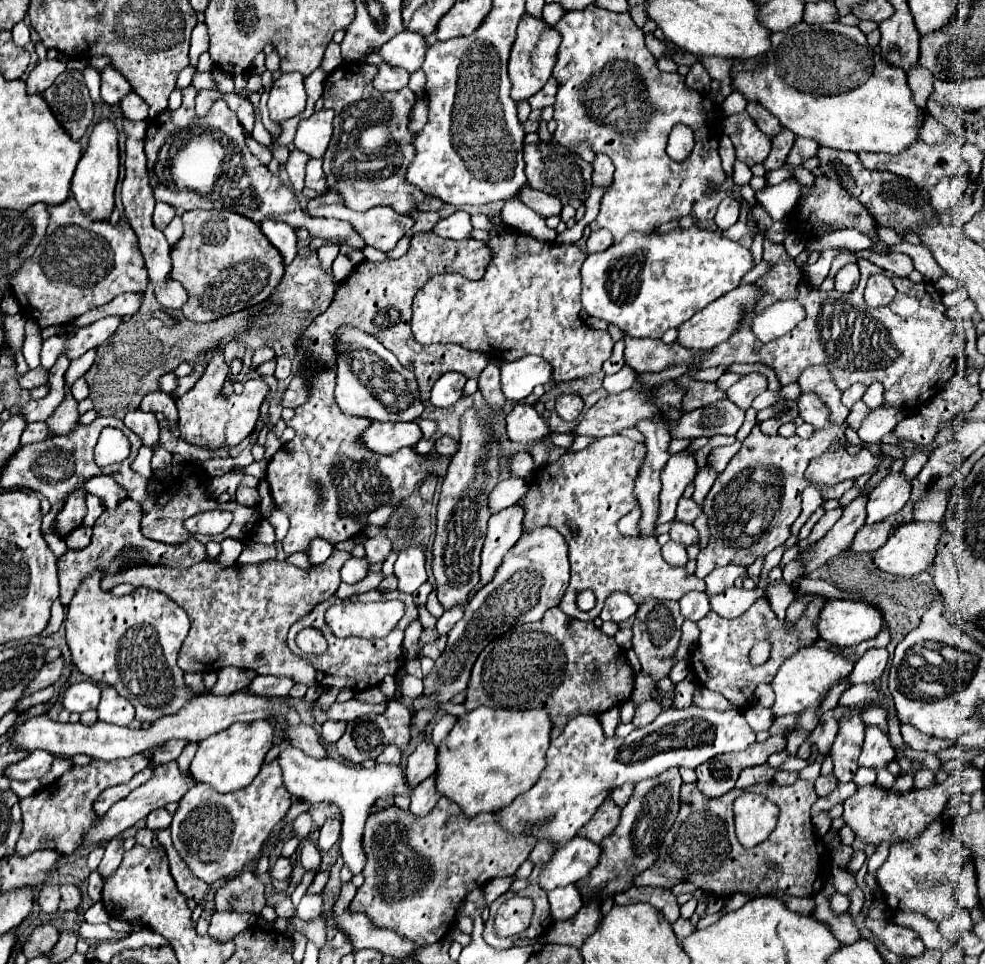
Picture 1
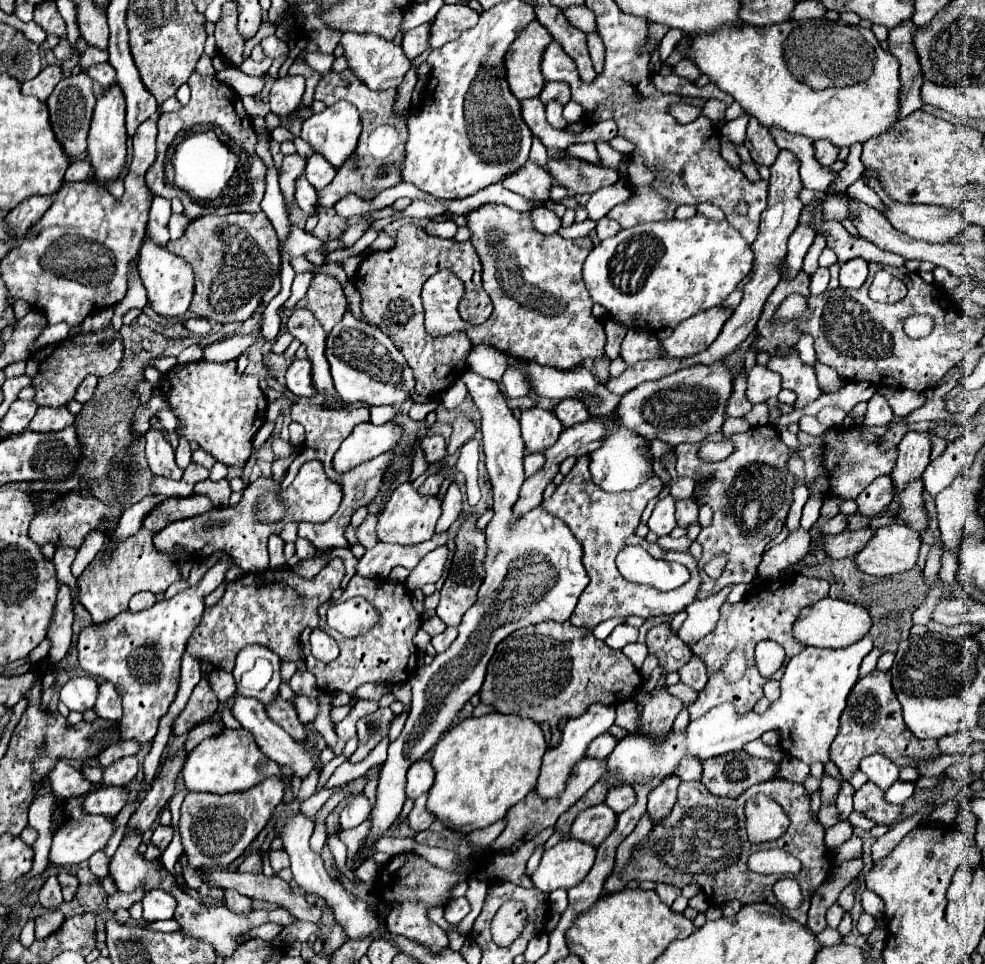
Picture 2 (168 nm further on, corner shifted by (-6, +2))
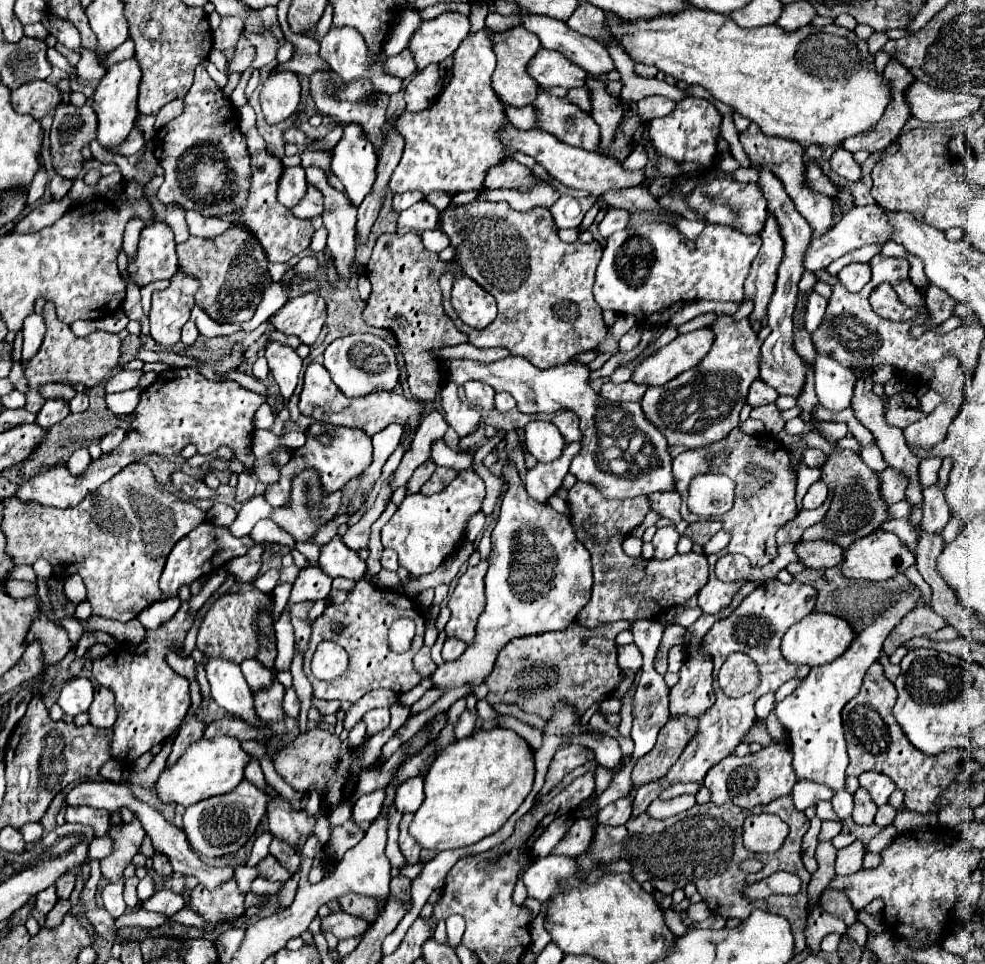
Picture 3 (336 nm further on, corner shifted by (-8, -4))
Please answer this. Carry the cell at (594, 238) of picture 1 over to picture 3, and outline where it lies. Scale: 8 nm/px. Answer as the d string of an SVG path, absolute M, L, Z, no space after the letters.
M609 209L605 219L599 223L599 233L603 237L609 237L611 233L625 229L627 221L629 221L629 213L627 211L623 211L623 209Z

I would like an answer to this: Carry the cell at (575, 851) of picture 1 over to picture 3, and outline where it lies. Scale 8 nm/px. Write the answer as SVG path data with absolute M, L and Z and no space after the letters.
M547 855L547 857L539 857L531 863L531 867L523 873L523 885L525 885L529 897L543 903L551 895L555 895L555 891L563 879L567 879L575 873L577 873L575 859Z

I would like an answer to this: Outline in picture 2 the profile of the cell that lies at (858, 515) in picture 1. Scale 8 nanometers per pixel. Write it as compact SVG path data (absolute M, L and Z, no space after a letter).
M889 475L877 477L877 481L873 481L869 489L865 489L855 501L857 501L857 515L861 517L873 517L881 513L893 501L893 485Z

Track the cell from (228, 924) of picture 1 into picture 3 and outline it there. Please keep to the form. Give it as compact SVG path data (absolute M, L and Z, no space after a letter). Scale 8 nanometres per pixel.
M235 865L235 879L237 879L237 883L239 883L239 889L241 891L249 891L249 887L251 887L251 883L253 883L253 879L257 877L257 871L255 871L255 867L245 867L245 865Z

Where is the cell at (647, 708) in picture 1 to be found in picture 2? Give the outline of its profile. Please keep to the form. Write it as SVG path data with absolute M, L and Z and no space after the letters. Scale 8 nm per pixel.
M627 701L627 703L623 703L621 707L617 707L615 725L627 729L629 733L633 733L633 731L639 729L639 725L641 725L641 715L639 715L639 711L637 711L635 701Z

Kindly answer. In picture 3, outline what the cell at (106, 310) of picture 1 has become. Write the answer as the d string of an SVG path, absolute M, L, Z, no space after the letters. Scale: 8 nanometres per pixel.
M65 195L61 201L51 201L51 203L39 205L37 209L33 209L27 217L23 217L17 223L15 231L17 233L31 233L31 231L43 229L43 227L55 223L57 219L61 219L61 215L65 215L67 207L73 207L73 201L69 199L69 195Z

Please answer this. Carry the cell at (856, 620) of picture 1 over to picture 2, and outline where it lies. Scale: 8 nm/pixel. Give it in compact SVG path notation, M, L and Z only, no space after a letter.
M825 597L821 601L817 601L815 605L801 611L799 619L793 625L793 635L803 645L839 649L839 647L847 647L847 645L853 645L859 639L863 639L869 633L871 625L873 625L873 621L871 621L865 607L853 605L849 601L839 601L839 599Z

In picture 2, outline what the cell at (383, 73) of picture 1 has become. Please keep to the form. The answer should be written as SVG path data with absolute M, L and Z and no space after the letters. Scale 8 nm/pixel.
M343 33L341 41L339 41L345 49L345 57L349 59L349 69L353 69L357 73L357 77L361 77L361 81L365 81L365 85L369 89L391 89L391 87L399 87L405 73L411 67L411 61L405 59L405 53L401 47L397 47L393 41L387 41L383 37L377 35L357 35L357 33Z

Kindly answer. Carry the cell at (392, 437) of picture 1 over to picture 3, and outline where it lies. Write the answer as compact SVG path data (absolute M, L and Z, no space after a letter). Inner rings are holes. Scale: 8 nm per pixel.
M313 423L307 429L307 443L301 449L295 449L291 461L285 467L279 469L281 481L277 485L269 485L267 487L267 501L273 507L285 507L285 505L289 505L291 481L301 471L305 471L305 469L317 471L317 475L321 479L321 487L323 487L325 493L339 491L349 479L355 479L359 473L363 473L371 465L371 455L373 455L371 437L367 437L365 431L361 431L361 429L349 429L349 427L337 427L337 425ZM321 435L327 435L329 437L329 443L323 443L321 441Z

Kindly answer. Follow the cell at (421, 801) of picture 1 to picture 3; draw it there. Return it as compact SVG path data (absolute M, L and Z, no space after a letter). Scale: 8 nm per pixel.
M405 813L403 819L401 819L401 835L399 835L399 849L407 861L407 865L417 865L421 855L419 855L419 847L415 843L415 839L409 835L409 823L411 823L413 815L411 813Z

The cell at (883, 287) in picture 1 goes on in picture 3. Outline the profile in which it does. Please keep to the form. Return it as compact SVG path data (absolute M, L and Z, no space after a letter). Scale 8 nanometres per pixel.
M889 283L879 285L871 293L871 305L877 315L891 319L891 321L907 321L907 319L915 319L915 315L919 315L919 311L915 311L915 307L907 307L897 299L897 293L893 291L893 287Z

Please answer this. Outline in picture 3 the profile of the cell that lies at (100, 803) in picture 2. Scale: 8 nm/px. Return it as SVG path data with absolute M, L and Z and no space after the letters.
M67 807L65 809L65 821L67 823L81 823L81 825L89 825L95 831L95 837L103 837L111 823L109 823L109 811L103 809L95 809L95 807Z

